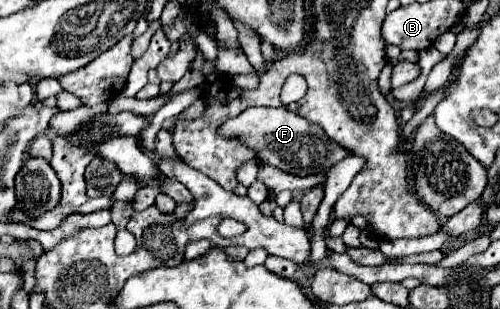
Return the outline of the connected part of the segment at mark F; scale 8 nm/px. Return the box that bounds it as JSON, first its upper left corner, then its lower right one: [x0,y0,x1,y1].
[217,107,347,177]

